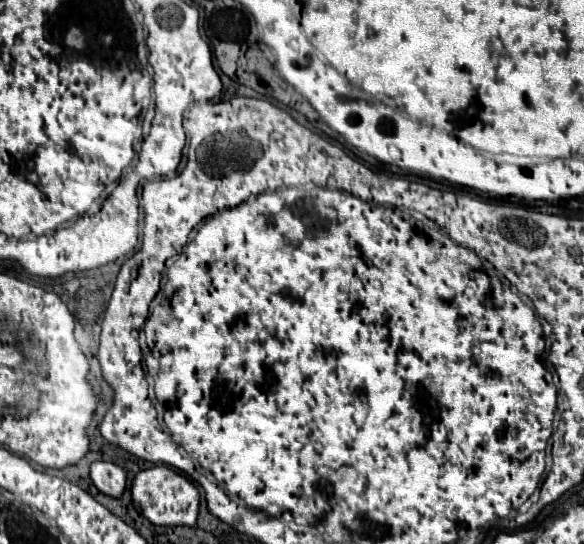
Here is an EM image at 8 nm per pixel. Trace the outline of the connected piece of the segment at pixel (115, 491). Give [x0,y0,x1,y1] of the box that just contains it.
[90,461,126,498]

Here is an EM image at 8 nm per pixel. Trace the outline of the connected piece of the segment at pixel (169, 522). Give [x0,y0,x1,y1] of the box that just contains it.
[132,466,200,526]

